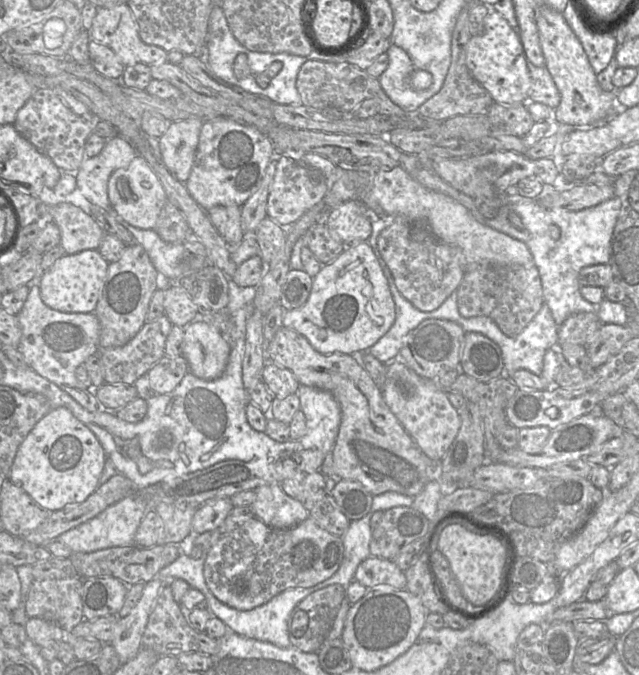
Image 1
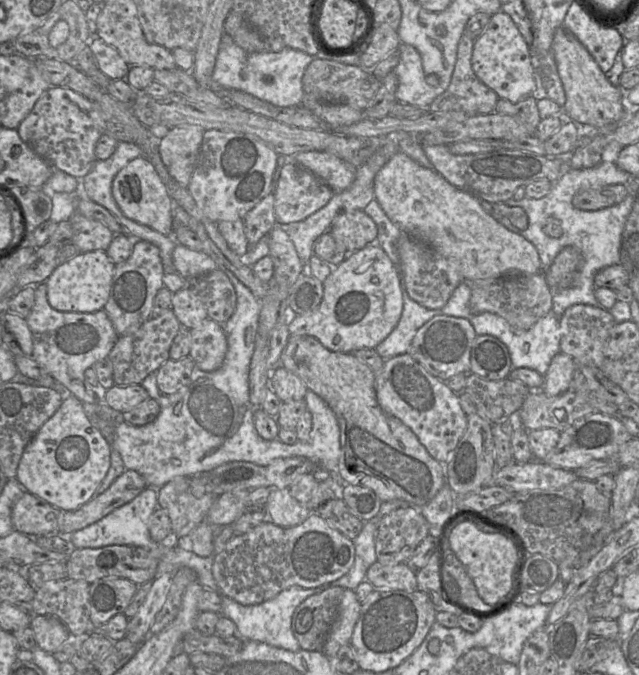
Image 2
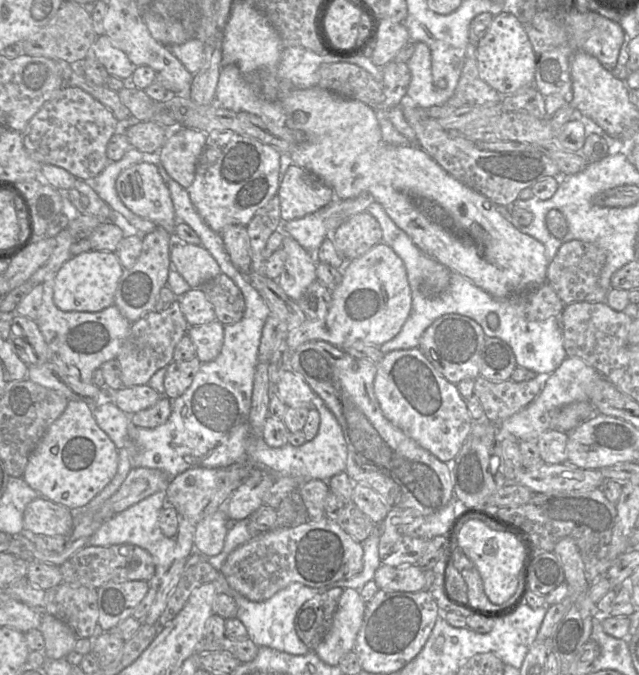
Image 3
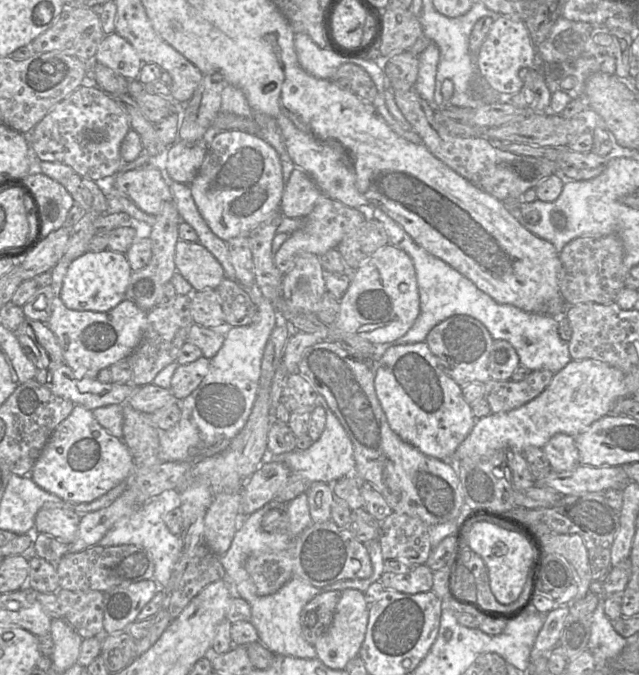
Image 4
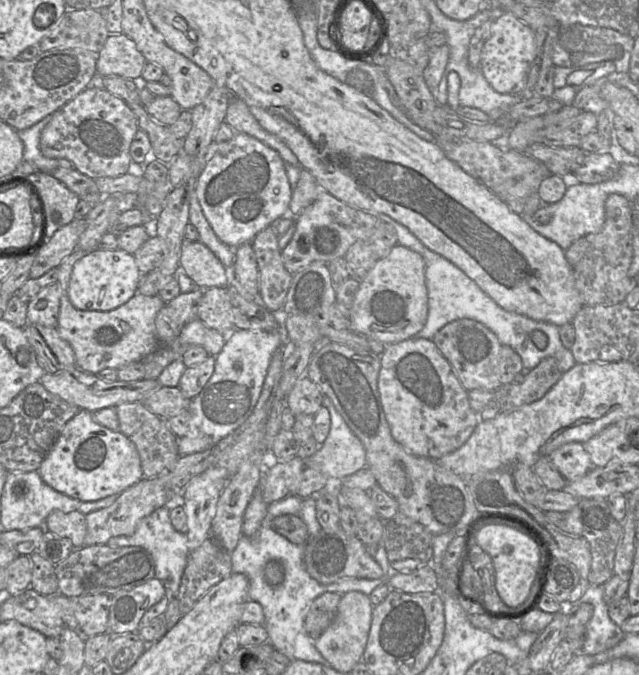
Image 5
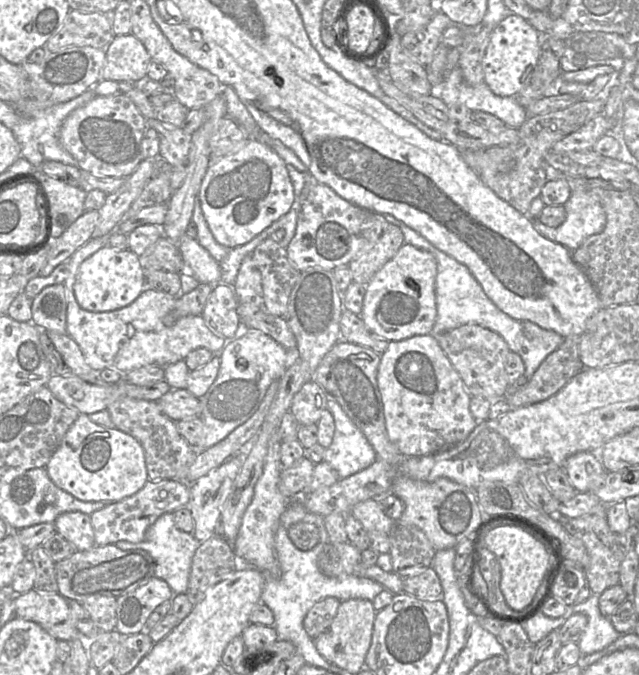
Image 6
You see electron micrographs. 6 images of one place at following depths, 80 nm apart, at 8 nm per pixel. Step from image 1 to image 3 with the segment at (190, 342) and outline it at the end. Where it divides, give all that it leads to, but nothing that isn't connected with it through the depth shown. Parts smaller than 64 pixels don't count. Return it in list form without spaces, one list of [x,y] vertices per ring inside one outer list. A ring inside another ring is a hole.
[[[217,320],[188,329],[188,336],[196,348],[196,357],[206,363],[214,360],[220,353],[224,340],[224,325]]]

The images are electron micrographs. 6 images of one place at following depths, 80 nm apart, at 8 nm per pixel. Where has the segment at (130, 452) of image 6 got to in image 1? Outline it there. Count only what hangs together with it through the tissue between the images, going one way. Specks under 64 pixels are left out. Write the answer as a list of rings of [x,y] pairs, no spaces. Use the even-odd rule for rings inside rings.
[[[67,408],[52,409],[31,430],[14,458],[9,480],[22,488],[40,507],[55,512],[84,502],[99,486],[107,454],[94,433]]]

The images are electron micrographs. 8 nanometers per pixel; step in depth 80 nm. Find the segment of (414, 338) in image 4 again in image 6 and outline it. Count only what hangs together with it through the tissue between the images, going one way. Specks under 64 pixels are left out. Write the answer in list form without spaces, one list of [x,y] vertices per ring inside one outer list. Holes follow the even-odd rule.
[[[384,215],[389,224],[398,226],[404,236],[404,243],[433,254],[437,261],[437,275],[435,282],[437,317],[431,335],[438,336],[443,332],[462,325],[476,324],[499,334],[507,343],[510,351],[517,353],[525,365],[524,376],[529,381],[544,359],[555,351],[563,342],[558,333],[545,330],[530,321],[518,321],[502,312],[485,294],[481,285],[471,274],[469,269],[434,247],[418,232],[407,226],[392,215]]]

